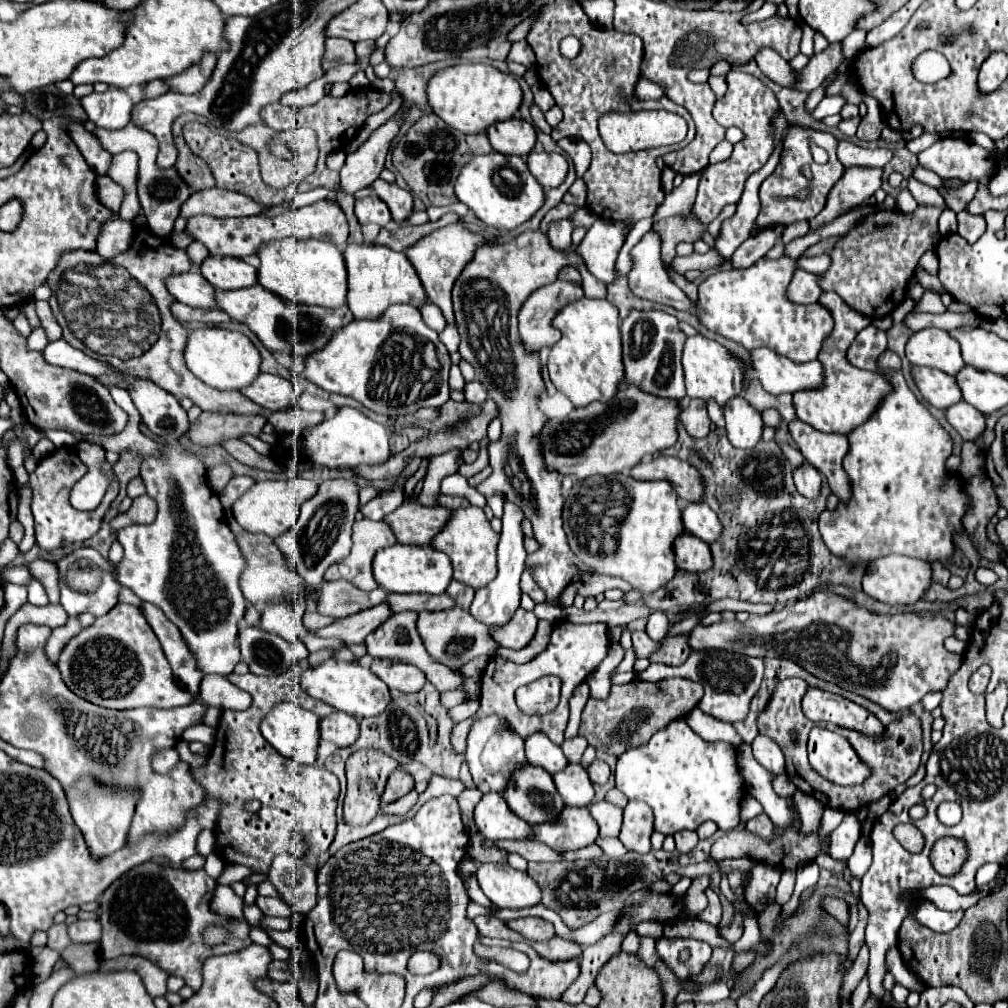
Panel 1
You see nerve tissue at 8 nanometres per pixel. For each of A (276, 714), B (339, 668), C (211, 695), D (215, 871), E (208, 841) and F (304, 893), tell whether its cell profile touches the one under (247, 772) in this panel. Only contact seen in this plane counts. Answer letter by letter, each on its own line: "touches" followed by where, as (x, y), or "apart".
A: touches (271, 745)
B: touches (311, 695)
C: touches (240, 689)
D: touches (220, 858)
E: touches (215, 841)
F: touches (273, 859)

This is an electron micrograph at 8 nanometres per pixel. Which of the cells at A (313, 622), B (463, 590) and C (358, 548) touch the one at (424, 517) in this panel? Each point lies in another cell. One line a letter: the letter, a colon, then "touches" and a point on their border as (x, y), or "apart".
A: apart
B: apart
C: touches (391, 529)

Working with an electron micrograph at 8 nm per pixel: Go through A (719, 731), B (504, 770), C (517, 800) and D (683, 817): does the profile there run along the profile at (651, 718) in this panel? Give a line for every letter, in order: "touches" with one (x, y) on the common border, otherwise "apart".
A: touches (690, 711)
B: apart
C: apart
D: touches (652, 736)

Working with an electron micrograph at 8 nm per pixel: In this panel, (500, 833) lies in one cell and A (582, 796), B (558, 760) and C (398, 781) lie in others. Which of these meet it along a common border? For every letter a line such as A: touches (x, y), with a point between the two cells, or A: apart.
A: apart
B: apart
C: apart

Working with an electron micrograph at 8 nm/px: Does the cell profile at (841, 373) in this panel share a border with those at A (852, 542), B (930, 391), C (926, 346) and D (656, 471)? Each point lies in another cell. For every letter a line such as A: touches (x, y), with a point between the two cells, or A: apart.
A: touches (867, 370)
B: apart
C: apart
D: apart

